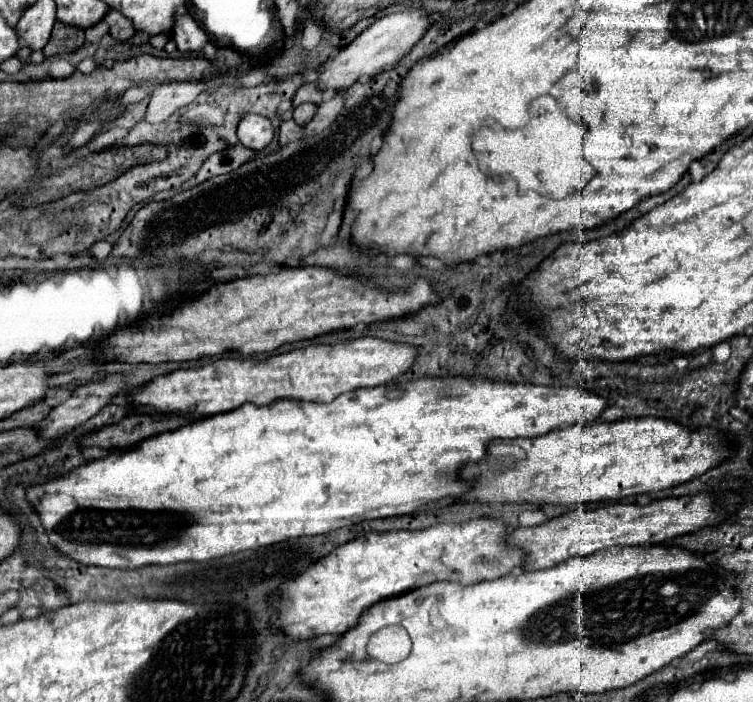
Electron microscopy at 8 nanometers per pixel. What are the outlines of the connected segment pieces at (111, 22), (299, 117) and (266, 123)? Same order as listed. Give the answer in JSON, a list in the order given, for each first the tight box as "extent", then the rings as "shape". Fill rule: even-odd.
[{"extent":[103,11,135,41],"shape":[[[109,11],[103,21],[109,25],[109,35],[119,39],[119,41],[125,41],[129,37],[133,37],[135,29],[131,25],[131,21],[127,17],[123,17],[119,11]]]},{"extent":[293,103,317,125],"shape":[[[301,103],[299,107],[293,109],[293,119],[295,119],[299,125],[307,125],[307,123],[313,119],[315,111],[317,111],[317,105],[315,105],[315,103]]]},{"extent":[237,115,273,151],"shape":[[[245,115],[239,121],[237,137],[239,137],[239,141],[245,147],[249,147],[253,151],[261,151],[273,139],[273,125],[271,125],[271,121],[267,117],[261,117],[261,115]]]}]

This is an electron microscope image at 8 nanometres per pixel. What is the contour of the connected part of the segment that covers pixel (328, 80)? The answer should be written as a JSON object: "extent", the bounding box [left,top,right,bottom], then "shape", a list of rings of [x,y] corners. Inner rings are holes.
{"extent":[315,9,429,93],"shape":[[[411,9],[411,11],[401,11],[401,13],[391,13],[375,19],[363,33],[359,33],[347,47],[343,47],[335,57],[327,59],[321,65],[319,77],[315,81],[317,89],[335,89],[337,93],[345,91],[351,87],[359,77],[363,75],[379,75],[381,71],[389,71],[397,65],[397,61],[413,49],[413,45],[425,35],[429,29],[429,15],[421,9]]]}

